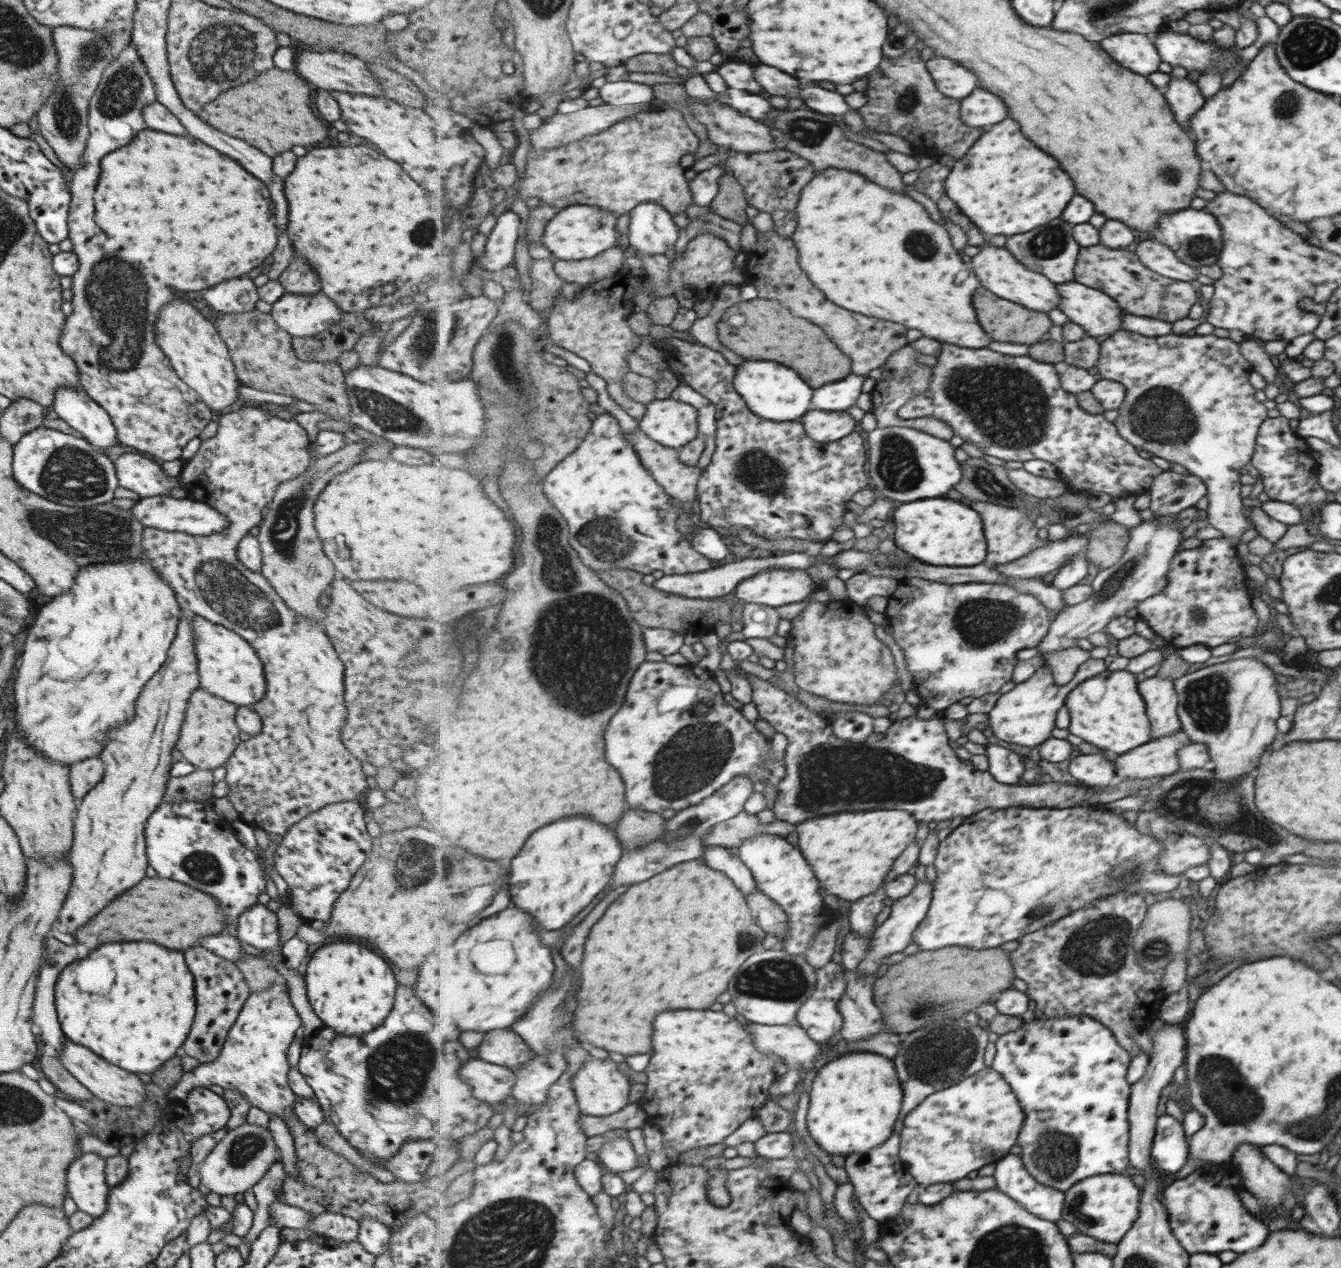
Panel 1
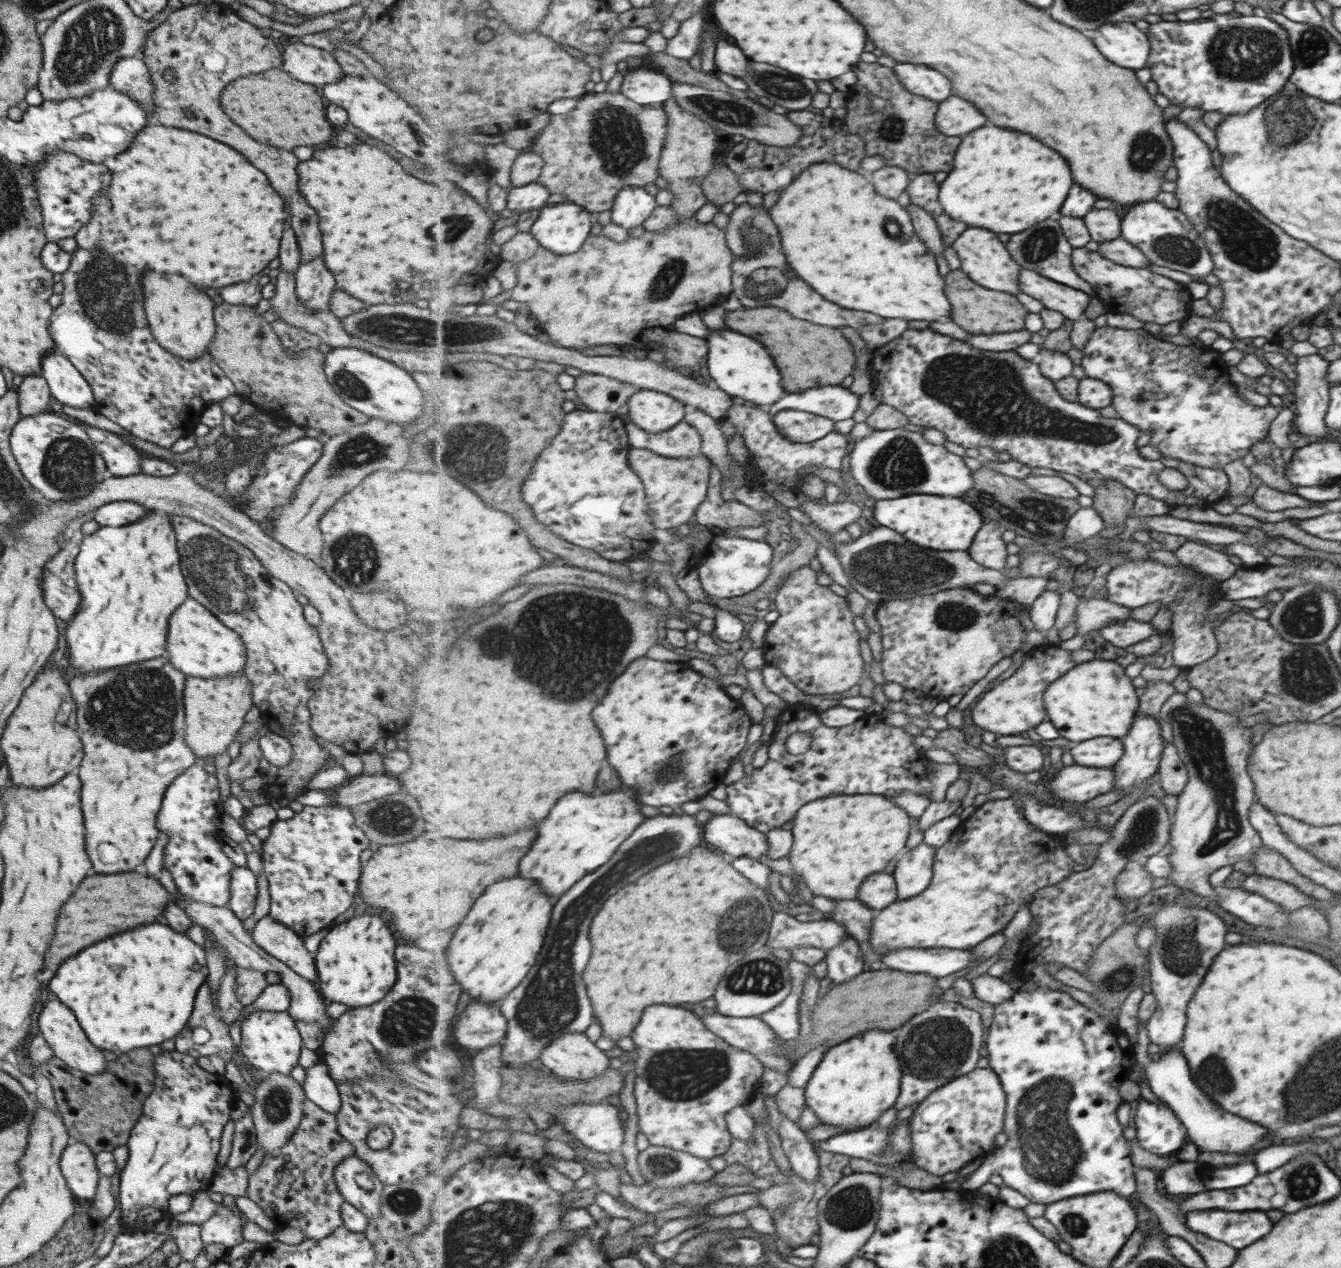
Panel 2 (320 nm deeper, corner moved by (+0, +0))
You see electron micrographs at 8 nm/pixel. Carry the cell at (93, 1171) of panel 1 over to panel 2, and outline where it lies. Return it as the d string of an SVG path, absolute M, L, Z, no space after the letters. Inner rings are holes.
M70 1141L58 1158L59 1169L74 1198L92 1200L100 1178L88 1143Z

